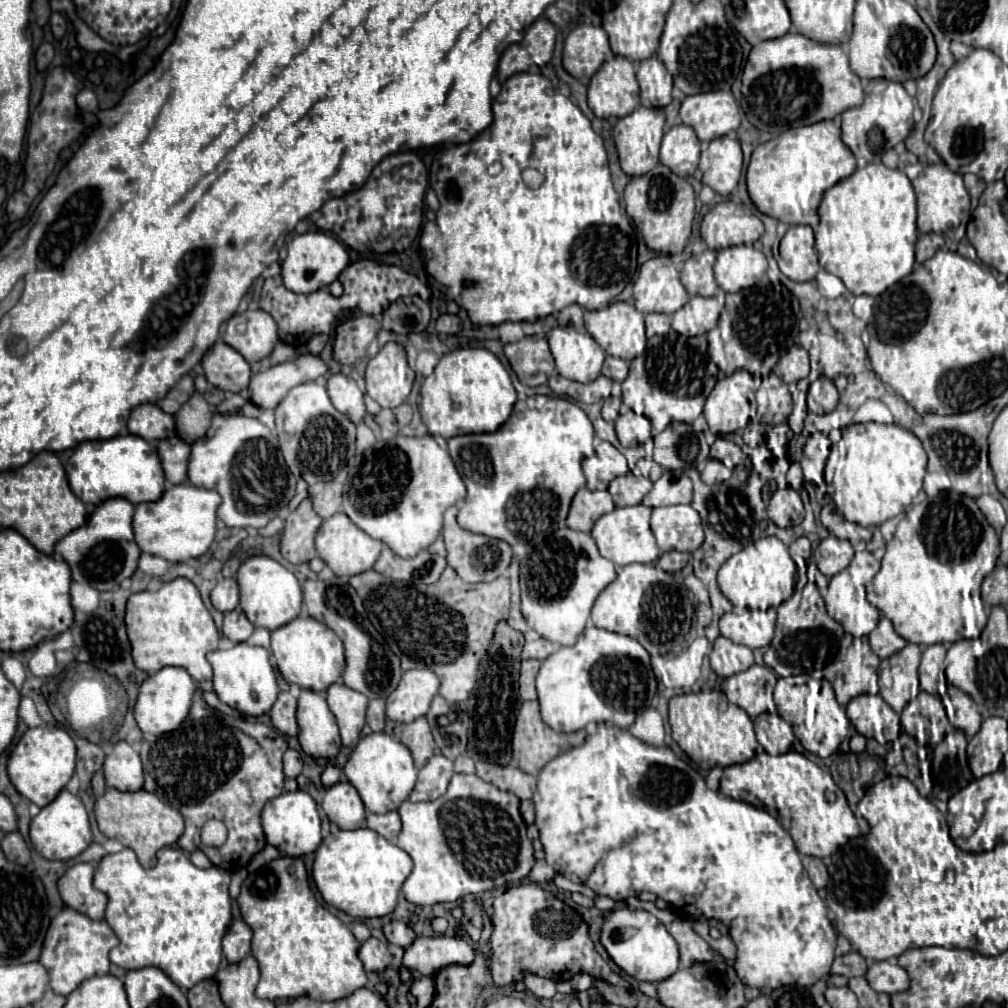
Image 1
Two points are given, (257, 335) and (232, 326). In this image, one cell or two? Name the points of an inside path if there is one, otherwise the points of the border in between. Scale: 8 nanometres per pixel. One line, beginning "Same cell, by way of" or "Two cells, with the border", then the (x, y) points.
Same cell, by way of (251, 348), (237, 343)

